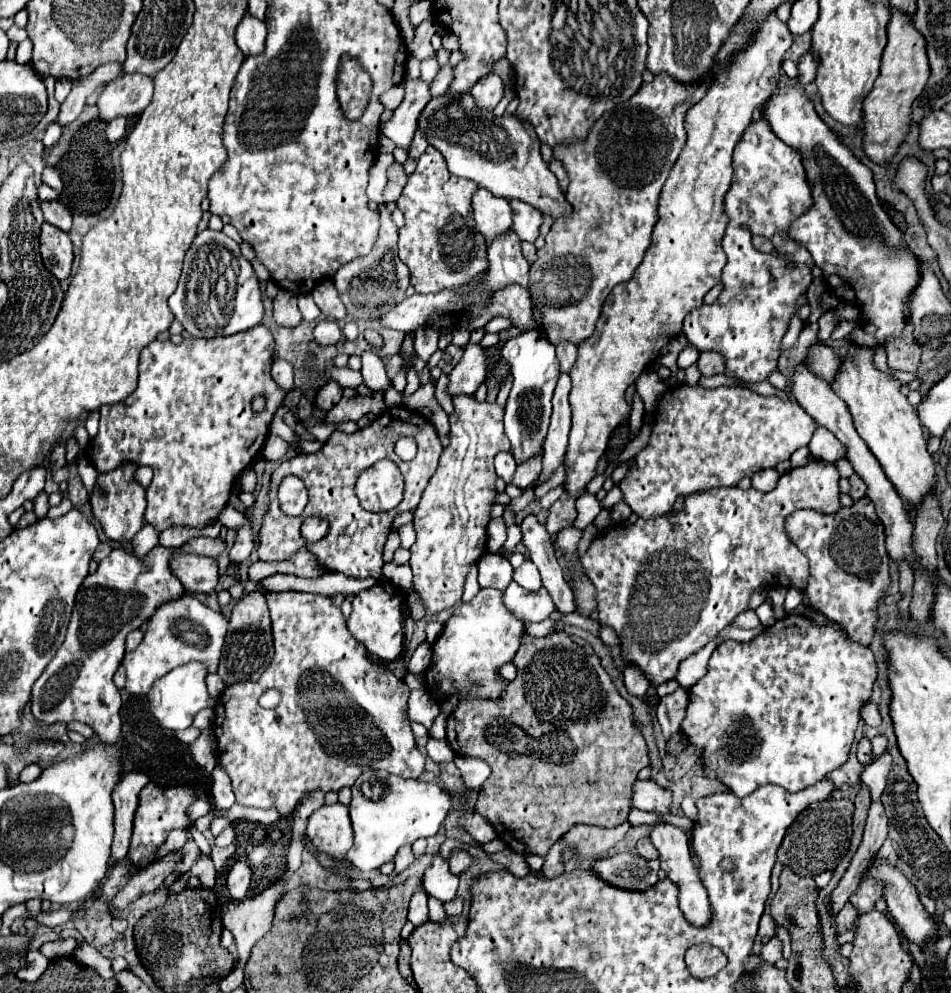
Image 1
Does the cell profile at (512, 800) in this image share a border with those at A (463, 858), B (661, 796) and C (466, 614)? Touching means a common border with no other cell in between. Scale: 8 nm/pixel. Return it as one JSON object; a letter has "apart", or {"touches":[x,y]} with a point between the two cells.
{"A":"apart","B":{"touches":[632,792]},"C":{"touches":[485,697]}}

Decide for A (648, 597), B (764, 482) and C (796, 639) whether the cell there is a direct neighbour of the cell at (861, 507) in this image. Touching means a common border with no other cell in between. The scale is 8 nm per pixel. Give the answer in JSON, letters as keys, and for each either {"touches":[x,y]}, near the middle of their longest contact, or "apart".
{"A":{"touches":[795,544]},"B":"apart","C":{"touches":[857,642]}}

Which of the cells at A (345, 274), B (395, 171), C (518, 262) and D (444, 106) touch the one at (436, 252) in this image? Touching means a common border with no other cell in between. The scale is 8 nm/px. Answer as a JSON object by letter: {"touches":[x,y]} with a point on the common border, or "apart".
{"A":{"touches":[401,259]},"B":{"touches":[403,188]},"C":{"touches":[486,260]},"D":{"touches":[449,170]}}

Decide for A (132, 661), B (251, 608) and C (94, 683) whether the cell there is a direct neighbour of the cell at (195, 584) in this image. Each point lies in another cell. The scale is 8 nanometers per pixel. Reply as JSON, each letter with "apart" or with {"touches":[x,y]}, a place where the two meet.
{"A":{"touches":[191,592]},"B":"apart","C":{"touches":[183,553]}}

